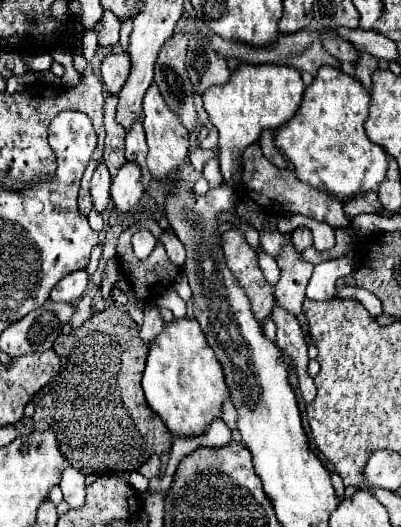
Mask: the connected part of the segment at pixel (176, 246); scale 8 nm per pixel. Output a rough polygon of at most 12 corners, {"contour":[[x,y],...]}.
{"contour":[[171,228],[159,240],[167,250],[169,260],[181,268],[185,248]]}

